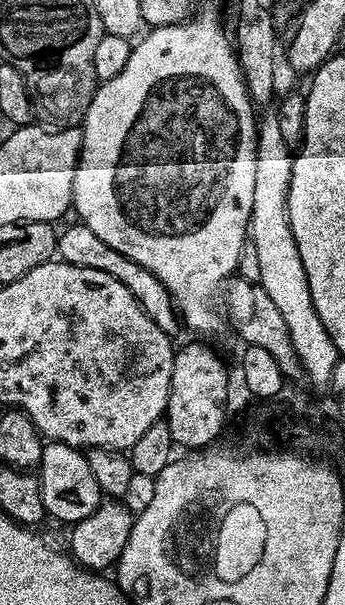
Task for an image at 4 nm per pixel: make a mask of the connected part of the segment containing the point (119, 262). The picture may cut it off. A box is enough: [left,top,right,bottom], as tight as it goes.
[57,221,180,337]

